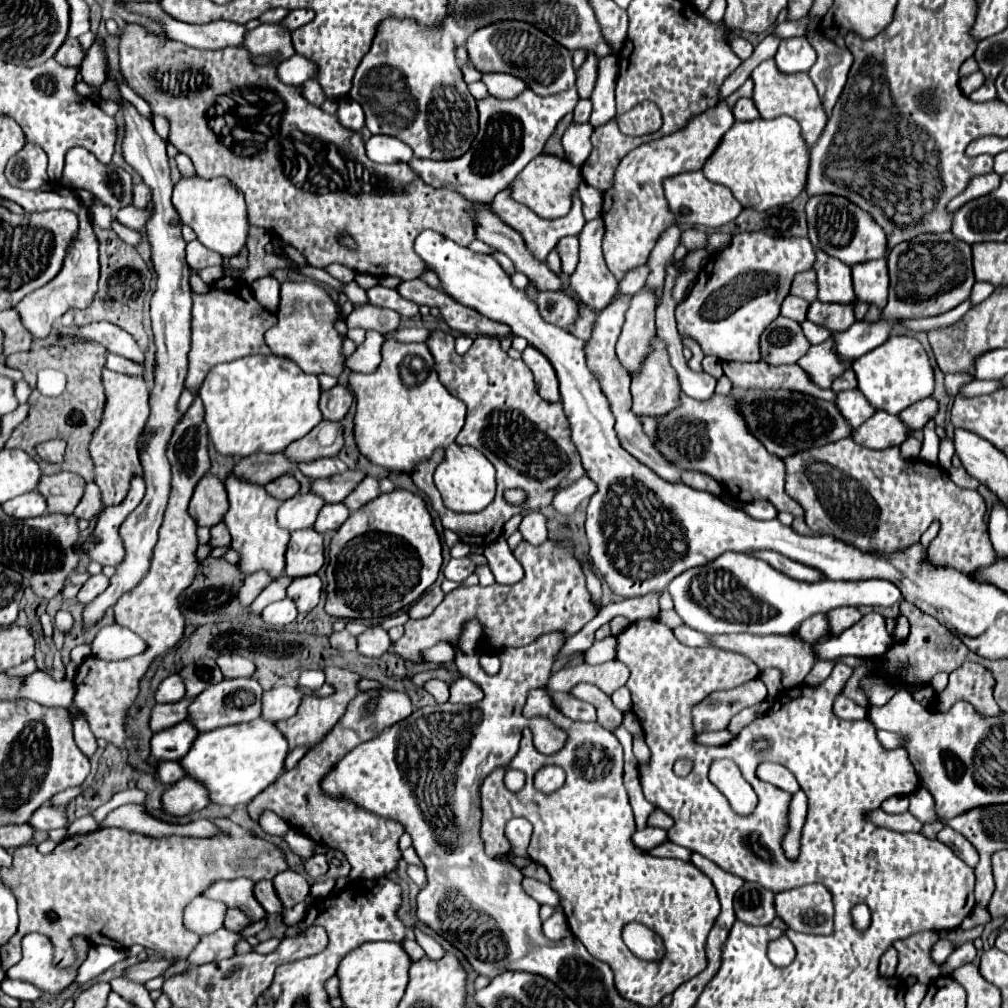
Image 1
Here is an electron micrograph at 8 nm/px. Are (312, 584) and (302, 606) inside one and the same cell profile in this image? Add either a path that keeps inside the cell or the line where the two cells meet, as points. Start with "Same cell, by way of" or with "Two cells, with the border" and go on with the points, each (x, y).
Same cell, by way of (306, 595)

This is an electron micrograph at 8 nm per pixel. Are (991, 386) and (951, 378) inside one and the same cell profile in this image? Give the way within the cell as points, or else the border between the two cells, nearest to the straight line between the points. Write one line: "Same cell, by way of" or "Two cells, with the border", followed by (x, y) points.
Two cells, with the border (958, 395), (960, 387), (967, 385), (968, 383), (971, 383), (973, 380)

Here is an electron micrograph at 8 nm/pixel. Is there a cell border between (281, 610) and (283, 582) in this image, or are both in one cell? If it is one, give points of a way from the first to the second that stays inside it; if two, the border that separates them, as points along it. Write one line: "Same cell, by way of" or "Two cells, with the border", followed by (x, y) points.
Two cells, with the border (261, 615), (262, 611), (268, 605), (271, 605), (276, 601), (286, 598)

